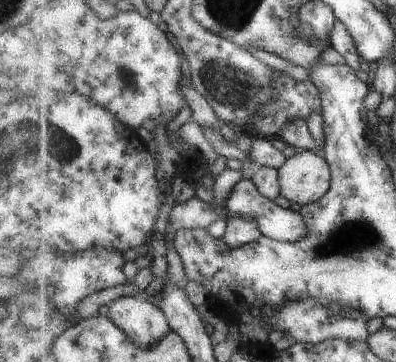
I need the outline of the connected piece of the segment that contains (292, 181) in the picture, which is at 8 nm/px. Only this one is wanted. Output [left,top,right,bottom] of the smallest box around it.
[279,150,331,206]

